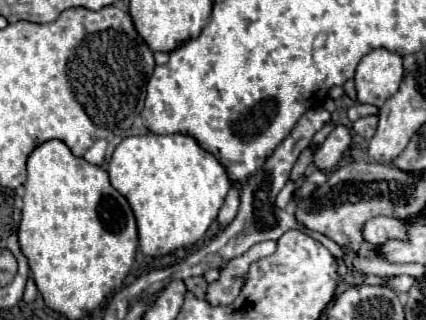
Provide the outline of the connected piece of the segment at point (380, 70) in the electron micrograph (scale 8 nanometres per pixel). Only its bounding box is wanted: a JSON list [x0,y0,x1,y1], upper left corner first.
[355,48,403,108]

